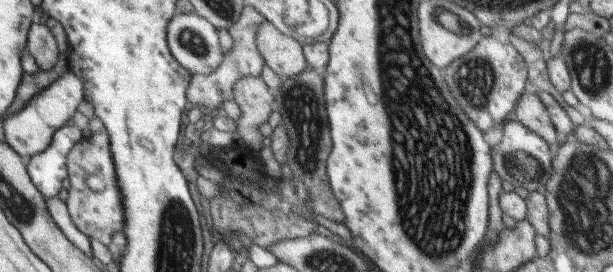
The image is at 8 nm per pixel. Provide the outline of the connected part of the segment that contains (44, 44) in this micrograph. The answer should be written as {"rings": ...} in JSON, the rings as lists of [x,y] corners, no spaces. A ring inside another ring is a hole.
{"rings":[[[36,19],[30,32],[28,52],[33,56],[37,66],[42,70],[56,68],[61,60],[58,40],[46,24]]]}

